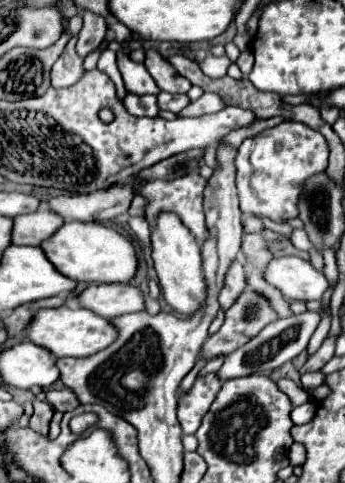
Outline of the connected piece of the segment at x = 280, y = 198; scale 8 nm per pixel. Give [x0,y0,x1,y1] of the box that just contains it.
[234,121,328,223]

